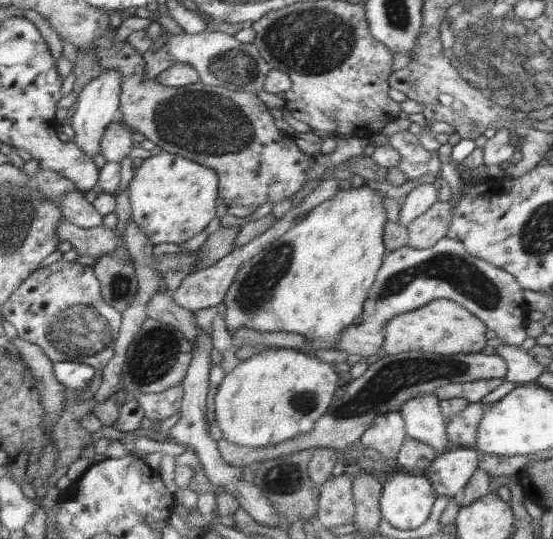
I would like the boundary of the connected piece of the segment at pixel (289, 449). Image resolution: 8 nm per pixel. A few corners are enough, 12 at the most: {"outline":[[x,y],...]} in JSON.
{"outline":[[384,354],[344,383],[313,431],[263,448],[221,438],[230,467],[324,446],[447,383],[504,378],[498,354]]}

